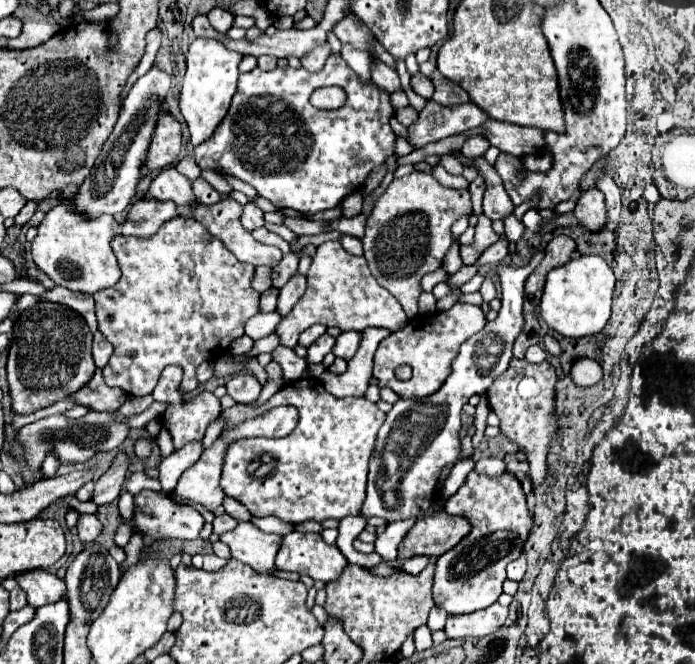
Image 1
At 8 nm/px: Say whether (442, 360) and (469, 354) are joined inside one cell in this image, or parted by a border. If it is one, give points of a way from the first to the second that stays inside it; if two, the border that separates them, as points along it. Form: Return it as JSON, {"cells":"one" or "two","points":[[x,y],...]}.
{"cells":"two","points":[[440,388],[445,384],[445,379],[448,379],[448,376],[451,374],[452,364],[459,354],[460,346],[468,338],[482,330]]}

